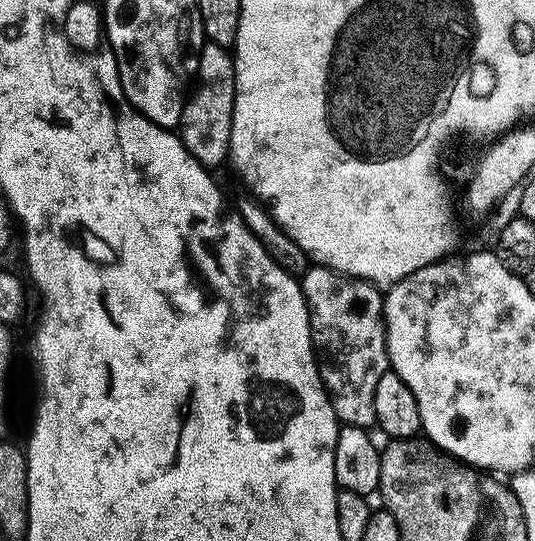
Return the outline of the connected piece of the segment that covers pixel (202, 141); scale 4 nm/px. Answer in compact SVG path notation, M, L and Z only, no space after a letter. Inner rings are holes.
M204 43L199 52L197 83L183 106L183 117L177 129L183 145L201 162L204 168L215 170L228 159L233 130L233 102L235 101L235 57L220 44Z

